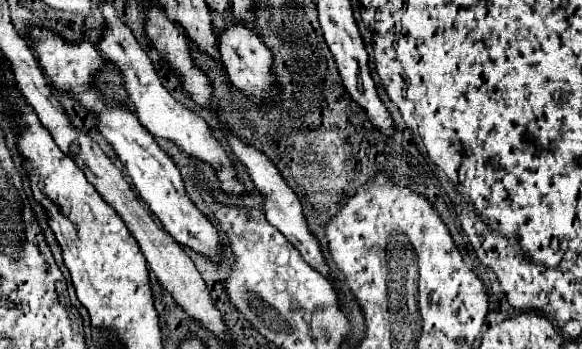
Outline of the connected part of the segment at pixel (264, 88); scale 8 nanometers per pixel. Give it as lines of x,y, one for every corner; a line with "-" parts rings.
234,23
232,27
226,27
222,33
220,33
220,57
224,61
224,67
228,69
228,75
232,77
232,83
242,89
250,99
254,101
260,101
260,99
266,99
272,95
272,73
270,73
270,67
272,67
272,55
270,51
266,49
266,45
260,41
260,37
250,29
250,27
244,27
242,23

